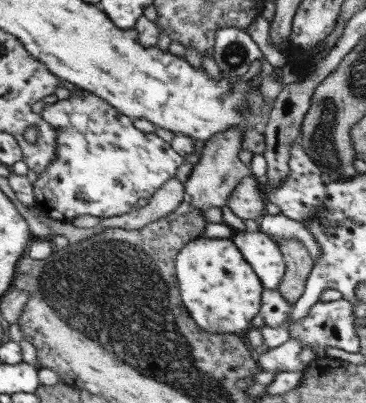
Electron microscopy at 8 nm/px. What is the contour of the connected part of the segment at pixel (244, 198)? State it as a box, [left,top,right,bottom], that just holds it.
[228,175,264,220]

